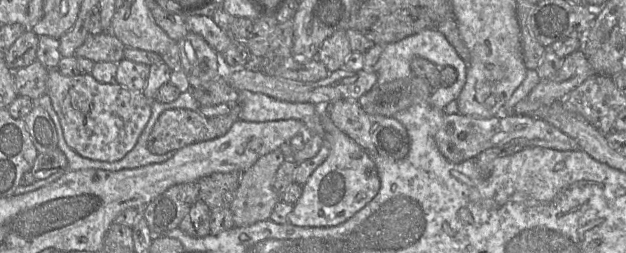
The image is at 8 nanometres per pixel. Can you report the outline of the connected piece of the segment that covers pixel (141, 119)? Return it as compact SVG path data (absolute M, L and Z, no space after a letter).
M56 68L49 69L46 94L59 117L68 146L82 157L92 160L111 162L122 159L135 147L152 114L152 100L142 92L131 91L118 83L99 82L91 74L65 76Z

